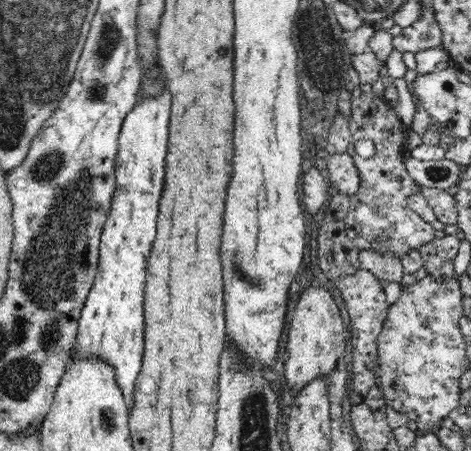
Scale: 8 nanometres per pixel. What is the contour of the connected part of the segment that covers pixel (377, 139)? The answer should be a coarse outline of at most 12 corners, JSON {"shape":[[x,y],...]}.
{"shape":[[364,93],[346,117],[372,157],[348,197],[346,234],[356,249],[404,253],[435,238],[407,199],[405,125]]}

